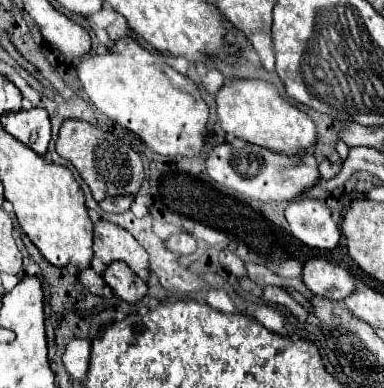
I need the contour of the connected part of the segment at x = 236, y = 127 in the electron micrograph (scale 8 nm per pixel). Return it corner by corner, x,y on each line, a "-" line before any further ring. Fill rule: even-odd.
243,79
233,81
233,85
225,85
217,93
217,115
225,133
281,155
309,153
301,149
311,149
317,143
317,129
309,115
287,103
277,93
275,85
263,79

